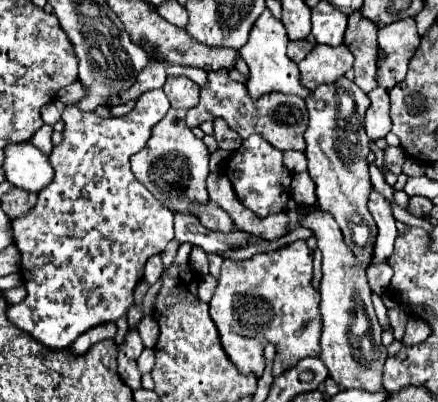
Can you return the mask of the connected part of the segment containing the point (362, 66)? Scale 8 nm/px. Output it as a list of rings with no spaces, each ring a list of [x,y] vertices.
[[[348,16],[348,28],[344,36],[344,44],[354,54],[354,84],[362,88],[366,94],[376,88],[376,60],[378,60],[378,26],[364,18]]]

